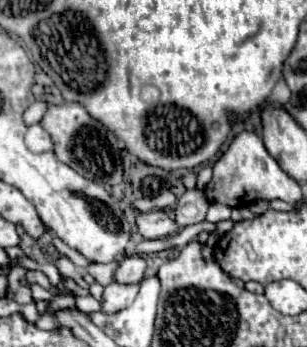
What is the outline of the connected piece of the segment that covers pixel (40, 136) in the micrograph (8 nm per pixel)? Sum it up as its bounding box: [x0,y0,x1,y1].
[25,123,53,153]

